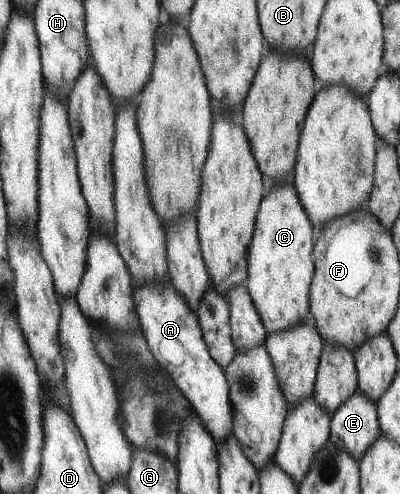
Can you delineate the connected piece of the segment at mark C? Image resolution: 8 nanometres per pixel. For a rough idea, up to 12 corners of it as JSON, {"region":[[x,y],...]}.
{"region":[[267,184],[244,284],[266,333],[309,318],[313,226]]}

